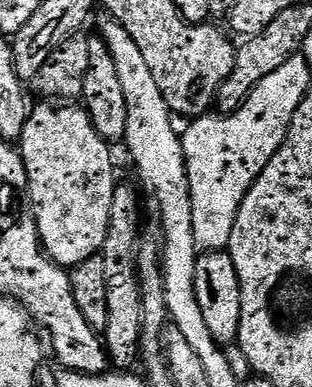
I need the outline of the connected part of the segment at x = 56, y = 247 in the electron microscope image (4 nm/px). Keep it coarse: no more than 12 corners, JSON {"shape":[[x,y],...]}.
{"shape":[[78,103],[34,105],[20,152],[42,247],[101,254],[111,146]]}

